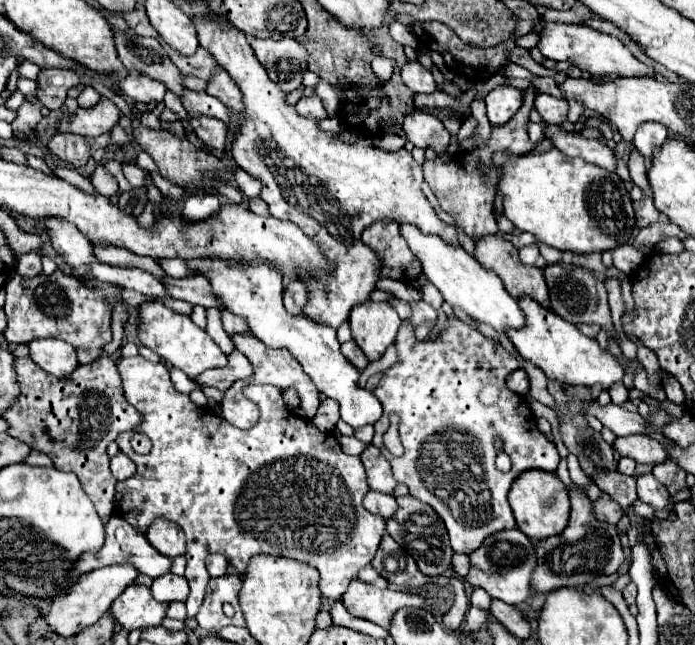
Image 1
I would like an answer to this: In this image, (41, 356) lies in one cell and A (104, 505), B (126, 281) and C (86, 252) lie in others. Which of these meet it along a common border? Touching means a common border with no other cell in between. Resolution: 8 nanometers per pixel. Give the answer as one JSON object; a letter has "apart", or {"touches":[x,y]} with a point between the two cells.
{"A":{"touches":[48,372]},"B":"apart","C":"apart"}

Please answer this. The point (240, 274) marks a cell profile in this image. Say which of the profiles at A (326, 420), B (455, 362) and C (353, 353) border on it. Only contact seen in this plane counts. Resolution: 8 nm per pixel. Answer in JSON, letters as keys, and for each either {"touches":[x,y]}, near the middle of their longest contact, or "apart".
{"A":{"touches":[338,405]},"B":{"touches":[380,404]},"C":{"touches":[348,360]}}

